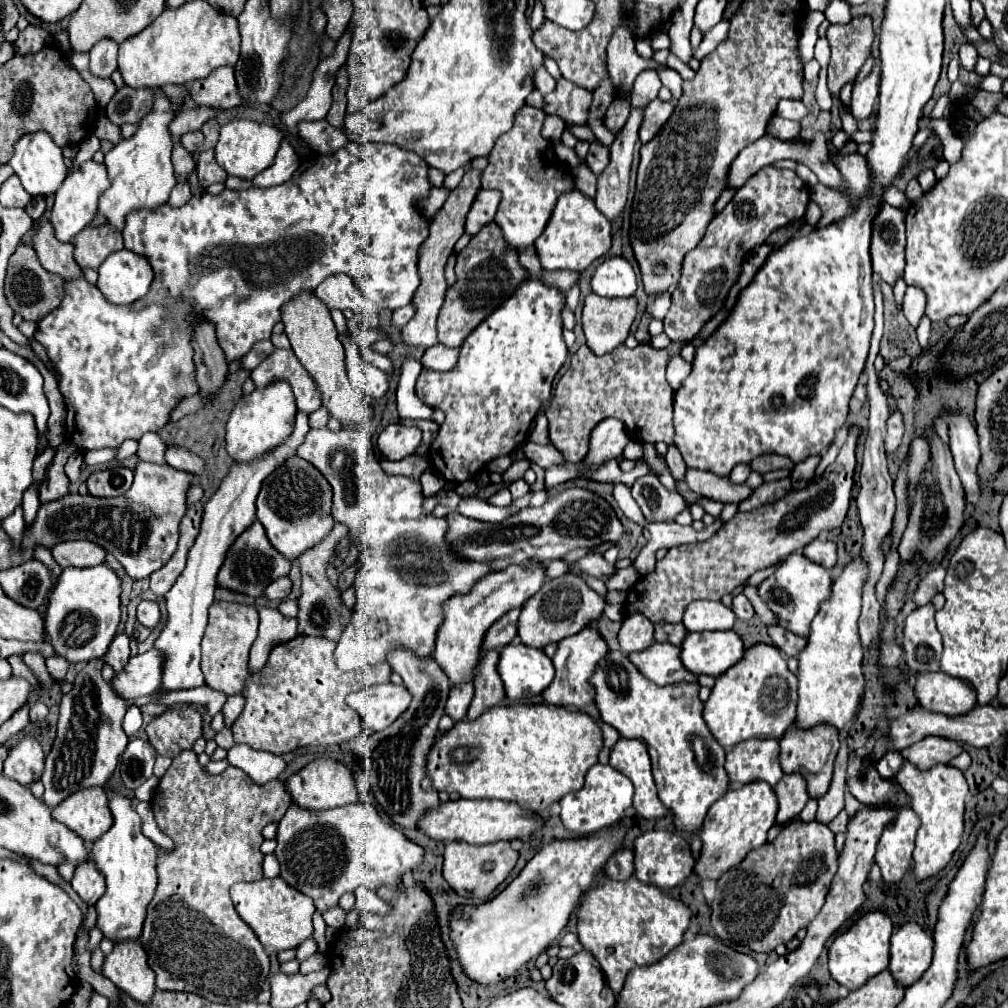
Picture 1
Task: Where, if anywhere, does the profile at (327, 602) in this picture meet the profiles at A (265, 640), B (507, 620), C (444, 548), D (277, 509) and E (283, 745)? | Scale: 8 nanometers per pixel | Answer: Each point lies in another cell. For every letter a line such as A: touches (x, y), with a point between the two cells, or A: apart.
A: touches (296, 625)
B: apart
C: touches (345, 625)
D: touches (319, 542)
E: touches (318, 635)

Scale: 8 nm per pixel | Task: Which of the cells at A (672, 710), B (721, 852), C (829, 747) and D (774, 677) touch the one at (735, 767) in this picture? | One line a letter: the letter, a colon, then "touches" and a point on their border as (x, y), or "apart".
A: touches (725, 770)
B: touches (756, 781)
C: touches (779, 759)
D: touches (752, 738)

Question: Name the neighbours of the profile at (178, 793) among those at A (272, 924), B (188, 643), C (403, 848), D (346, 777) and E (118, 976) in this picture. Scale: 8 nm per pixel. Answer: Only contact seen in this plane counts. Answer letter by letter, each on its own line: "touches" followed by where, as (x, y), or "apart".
A: touches (241, 917)
B: apart
C: touches (285, 812)
D: touches (287, 791)
E: touches (148, 963)

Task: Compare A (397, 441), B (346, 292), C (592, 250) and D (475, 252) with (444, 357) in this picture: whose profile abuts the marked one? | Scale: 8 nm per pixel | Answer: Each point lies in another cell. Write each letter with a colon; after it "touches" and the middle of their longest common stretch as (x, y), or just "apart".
A: apart
B: apart
C: apart
D: touches (447, 346)

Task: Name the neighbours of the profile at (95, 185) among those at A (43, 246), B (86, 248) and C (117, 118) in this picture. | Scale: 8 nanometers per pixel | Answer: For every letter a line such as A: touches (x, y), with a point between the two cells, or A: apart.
A: touches (54, 235)
B: touches (78, 233)
C: apart

